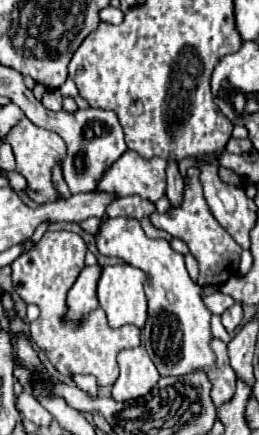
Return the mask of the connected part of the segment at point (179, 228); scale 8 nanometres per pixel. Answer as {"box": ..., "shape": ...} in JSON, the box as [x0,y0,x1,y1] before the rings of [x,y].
{"box":[151,170,241,286],"shape":[[[189,170],[187,176],[189,176],[189,184],[185,186],[183,204],[179,208],[173,208],[165,218],[159,212],[151,214],[151,224],[159,230],[169,232],[173,238],[183,240],[189,246],[189,252],[195,256],[195,260],[199,264],[199,284],[201,286],[205,286],[205,284],[221,286],[231,276],[237,274],[241,246],[233,244],[233,238],[221,228],[221,224],[209,212],[209,206],[203,200],[203,190],[201,190],[201,184],[199,184],[199,172]]]}

